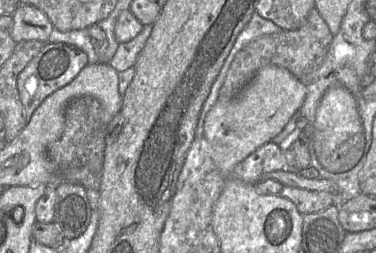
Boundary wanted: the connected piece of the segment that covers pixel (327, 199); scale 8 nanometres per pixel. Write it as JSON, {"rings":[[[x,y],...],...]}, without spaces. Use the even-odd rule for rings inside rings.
{"rings":[[[283,186],[279,195],[289,199],[302,215],[317,213],[337,204],[338,196],[330,192],[311,191],[290,186]]]}

